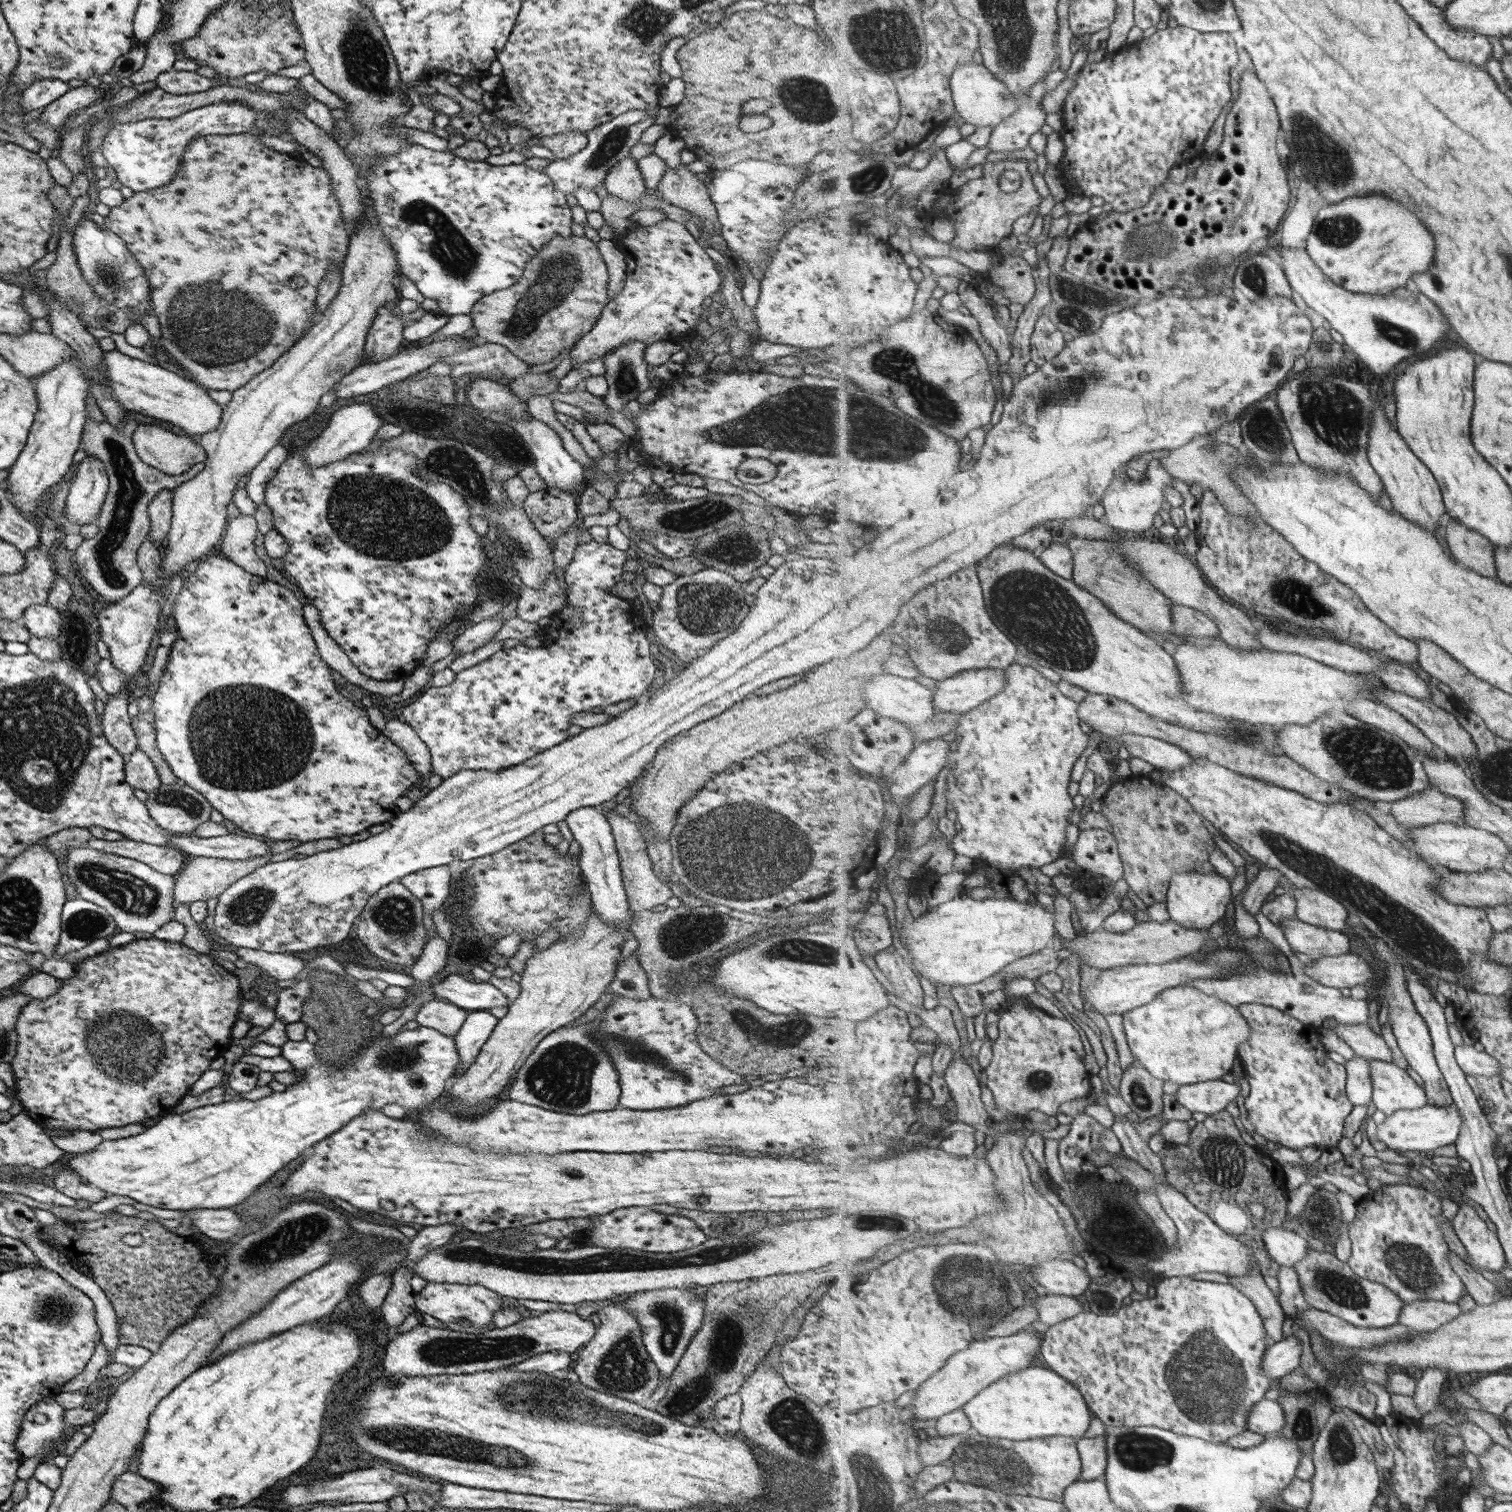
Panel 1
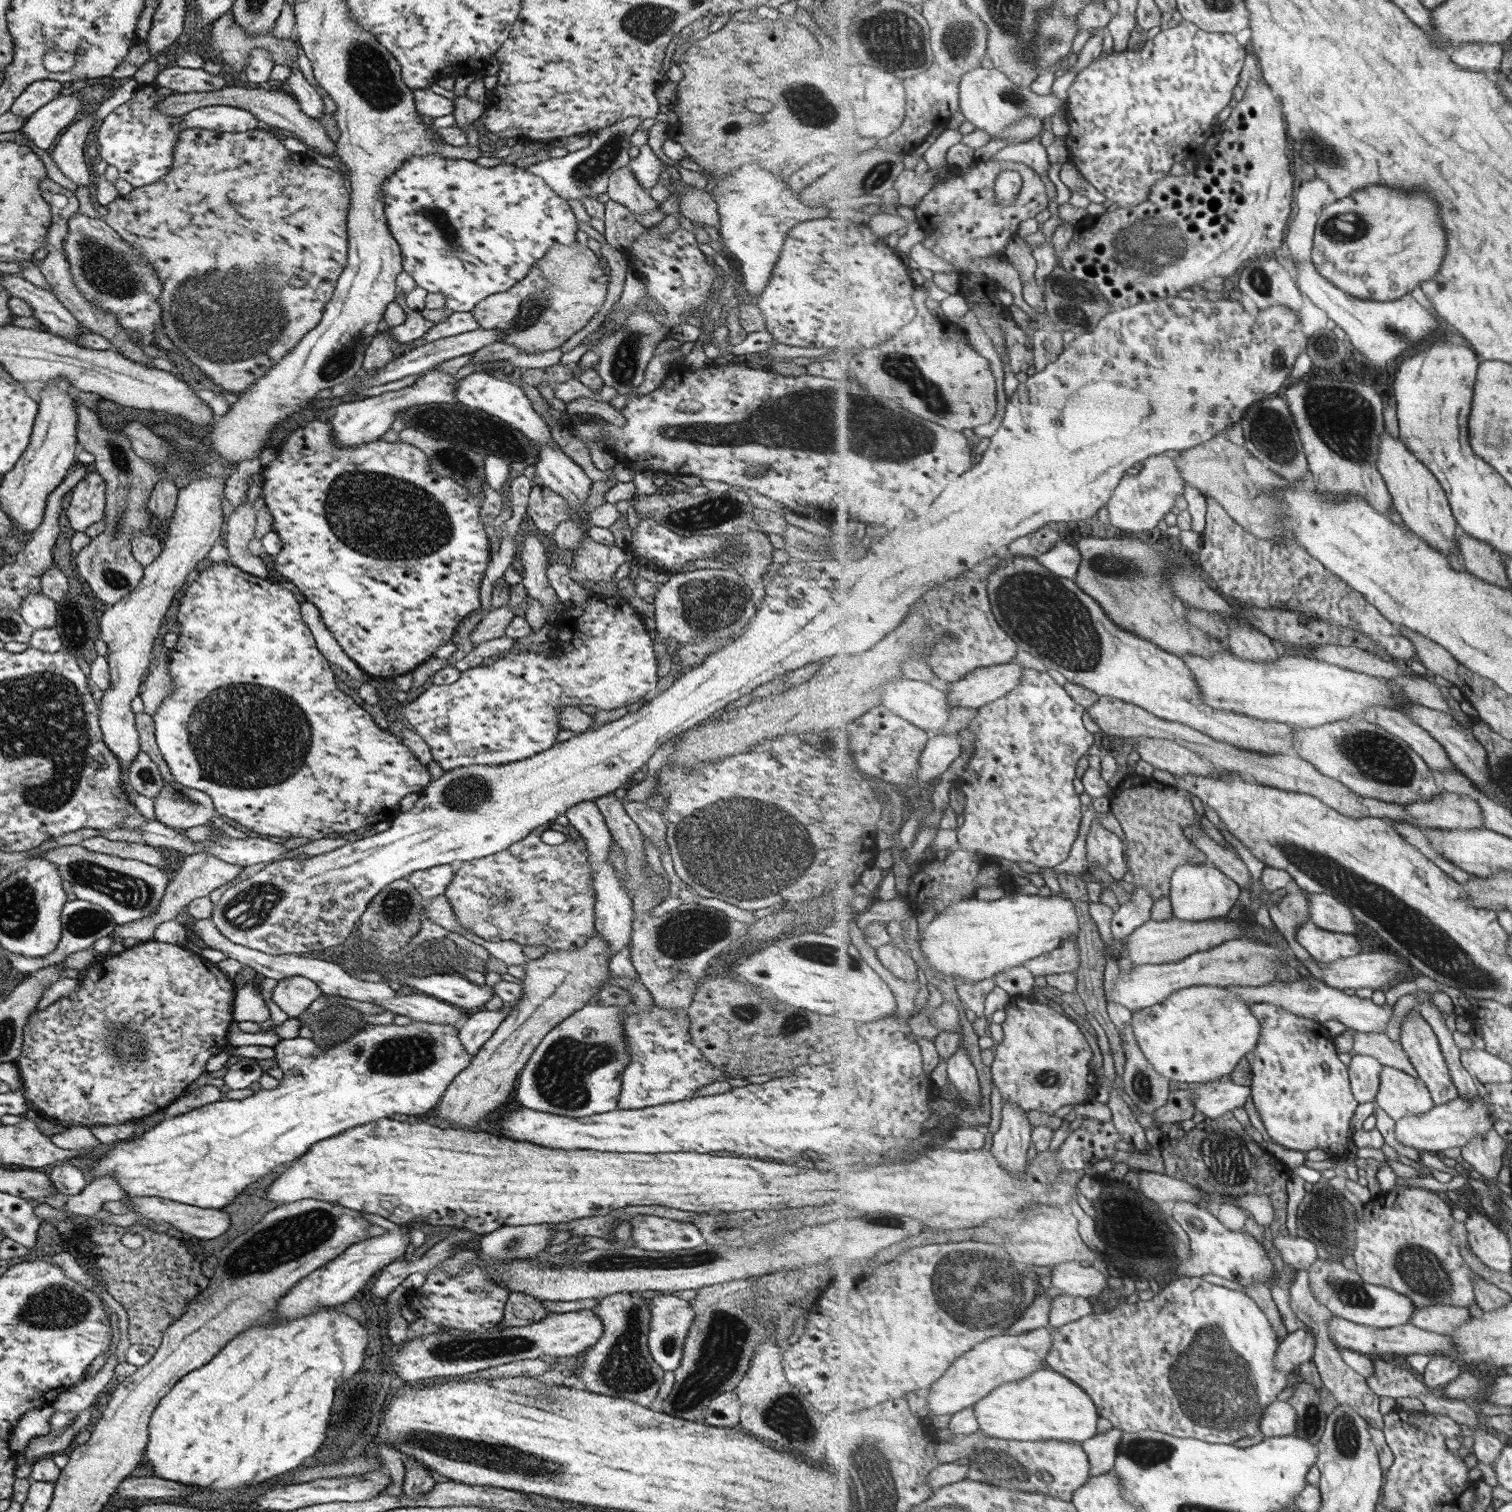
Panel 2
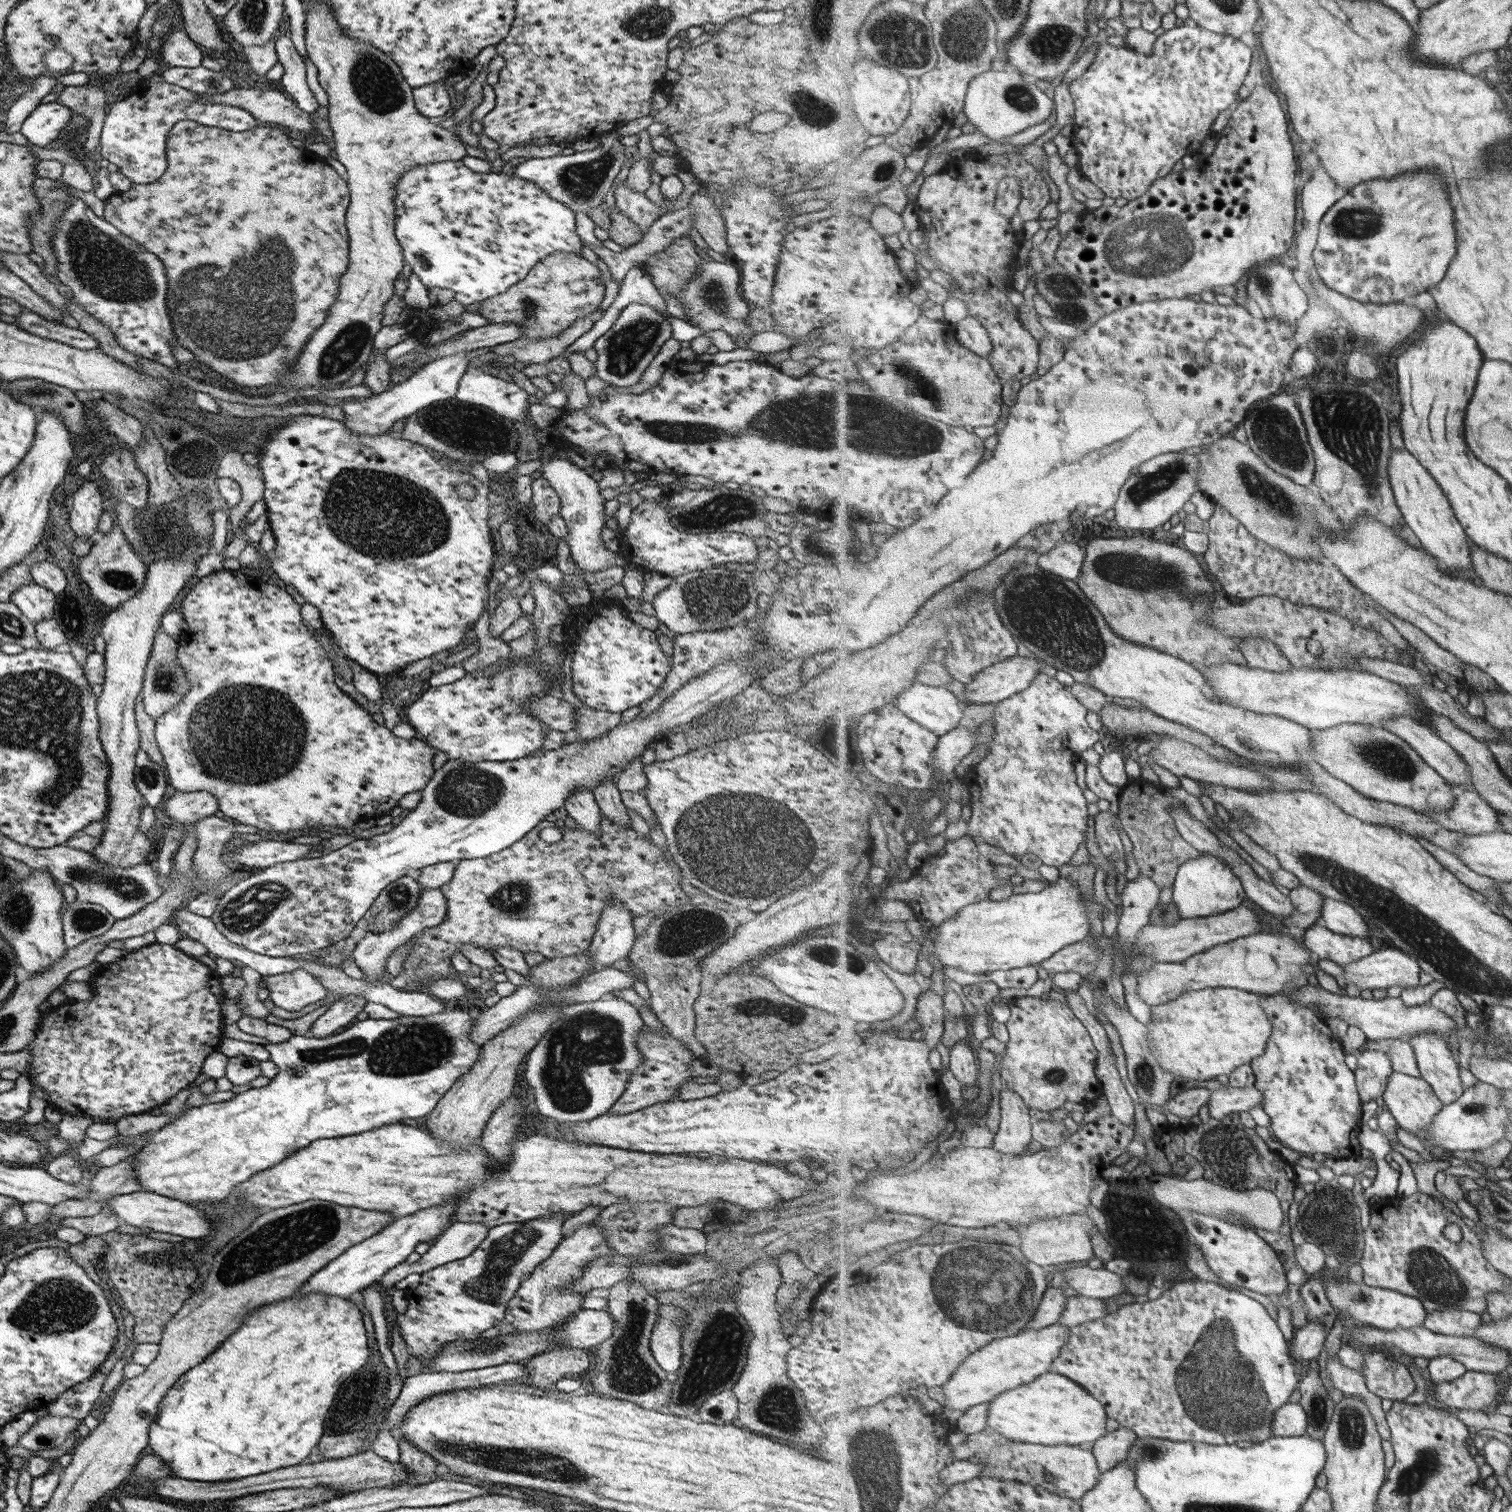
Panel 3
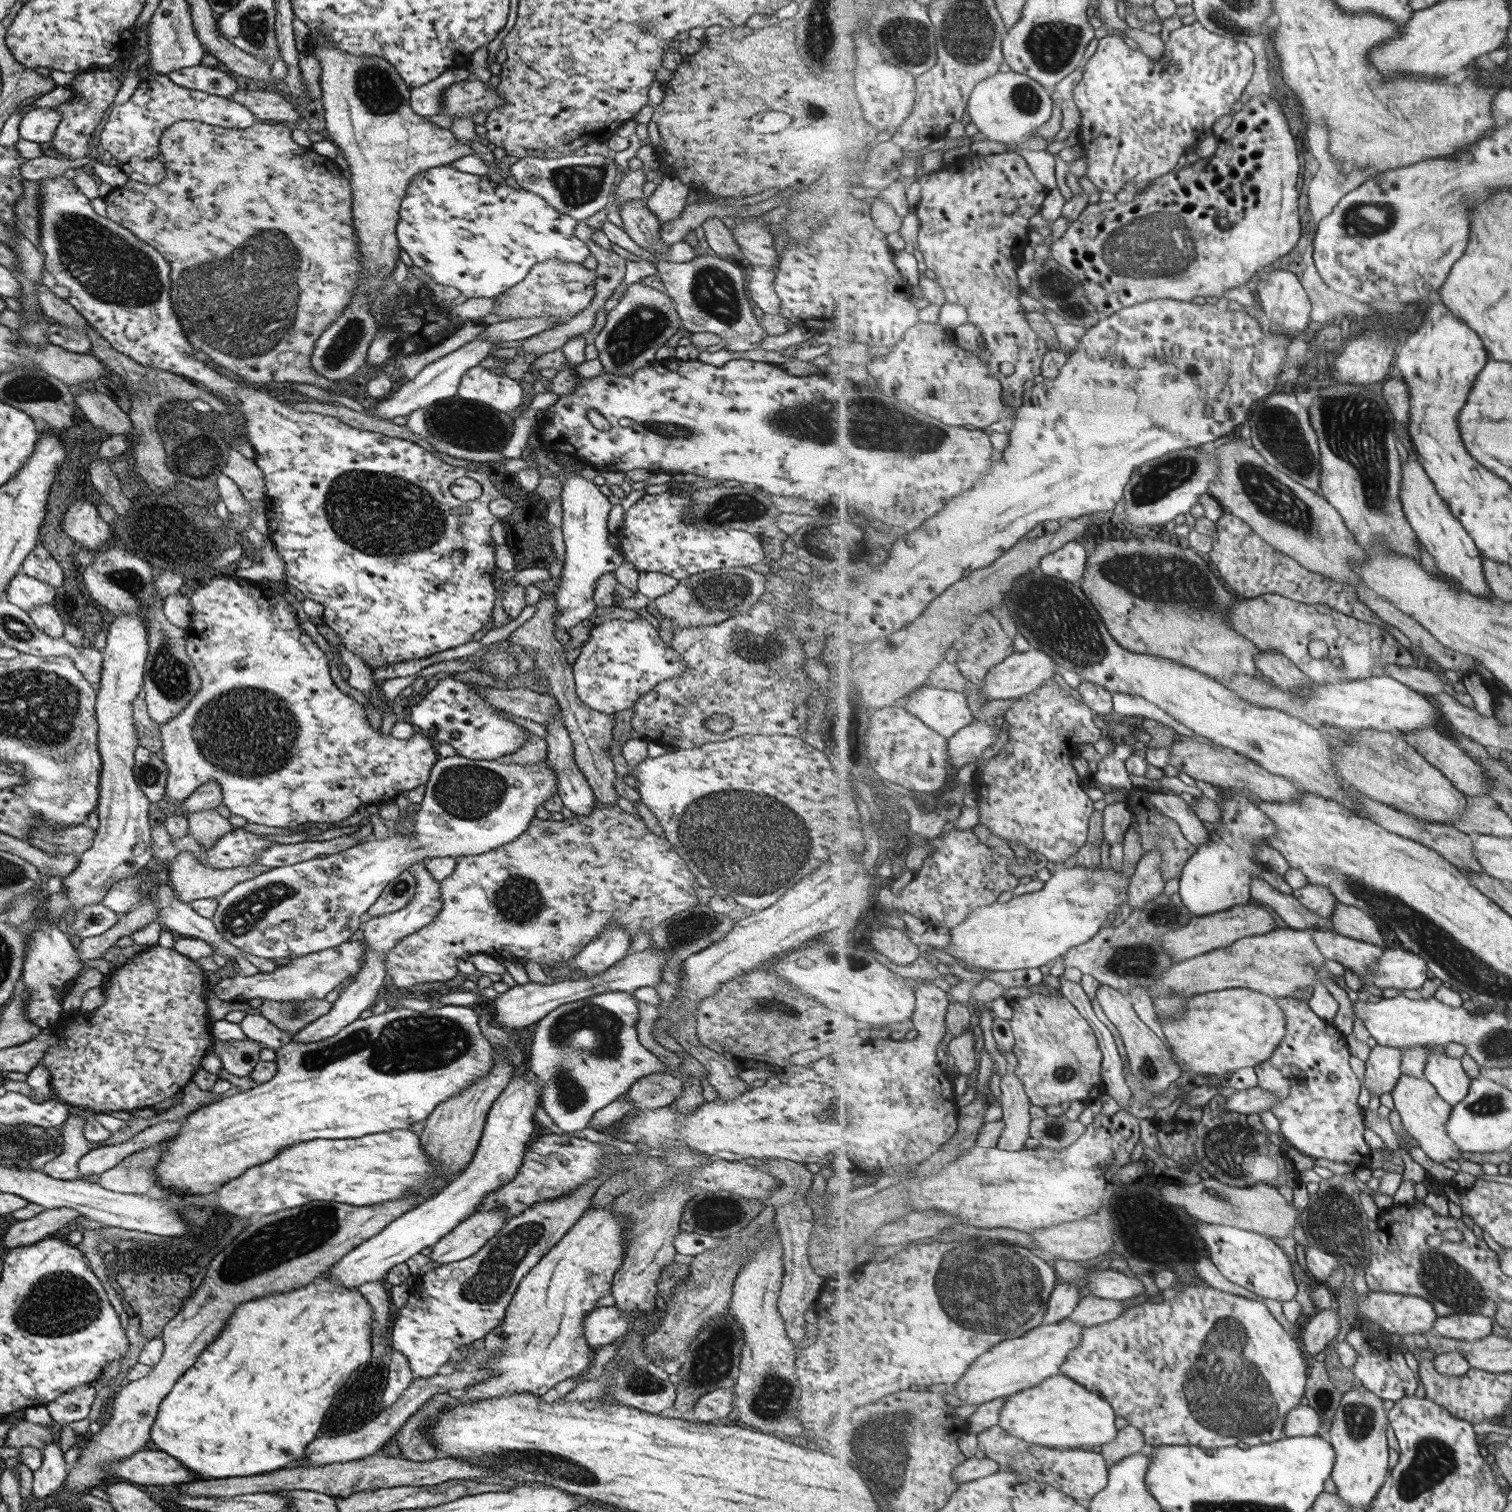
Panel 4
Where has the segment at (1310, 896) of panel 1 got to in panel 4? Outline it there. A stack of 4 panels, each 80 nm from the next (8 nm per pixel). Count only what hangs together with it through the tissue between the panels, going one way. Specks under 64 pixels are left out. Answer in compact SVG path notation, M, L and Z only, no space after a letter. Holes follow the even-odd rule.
M1338 902L1334 915L1330 919L1333 919L1334 930L1339 934L1376 944L1384 949L1388 948L1387 940L1379 928L1377 920L1370 912Z

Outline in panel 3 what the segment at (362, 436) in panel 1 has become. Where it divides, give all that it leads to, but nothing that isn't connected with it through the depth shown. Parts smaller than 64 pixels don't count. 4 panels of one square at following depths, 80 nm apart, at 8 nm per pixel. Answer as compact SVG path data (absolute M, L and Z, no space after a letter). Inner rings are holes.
M461 351L443 358L429 361L417 368L414 373L405 381L389 386L387 390L379 394L371 394L364 401L339 402L345 413L343 424L358 435L376 435L384 433L389 429L393 422L413 415L416 411L429 406L438 400L453 398L457 390L457 382L461 378L469 364L469 354L471 351Z

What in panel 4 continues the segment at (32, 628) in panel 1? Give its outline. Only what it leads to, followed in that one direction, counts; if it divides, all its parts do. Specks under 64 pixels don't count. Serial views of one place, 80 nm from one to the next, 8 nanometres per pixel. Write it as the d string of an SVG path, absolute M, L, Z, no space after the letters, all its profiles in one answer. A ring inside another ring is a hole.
M17 572L8 582L3 598L29 614L28 610L54 600L56 588L45 581Z

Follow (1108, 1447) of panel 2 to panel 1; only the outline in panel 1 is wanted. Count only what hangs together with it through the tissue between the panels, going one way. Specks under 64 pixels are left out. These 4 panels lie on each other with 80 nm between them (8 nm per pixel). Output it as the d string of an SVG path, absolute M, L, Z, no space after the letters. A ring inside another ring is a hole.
M1107 1435L1082 1438L1078 1442L1083 1474L1080 1481L1093 1481L1105 1477L1109 1456L1107 1456Z

